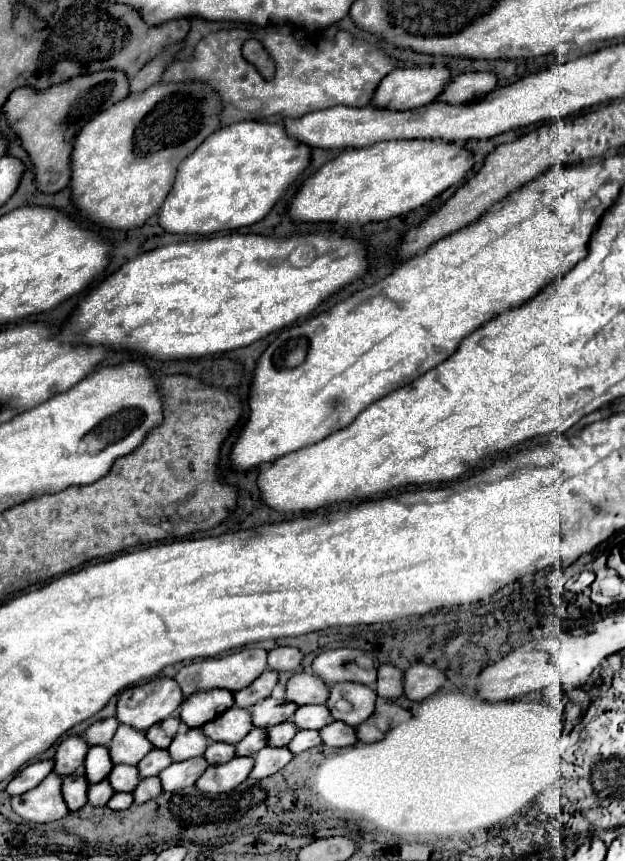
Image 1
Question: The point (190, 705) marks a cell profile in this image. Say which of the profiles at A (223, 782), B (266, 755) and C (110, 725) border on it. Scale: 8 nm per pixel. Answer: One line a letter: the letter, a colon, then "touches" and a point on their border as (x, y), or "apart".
A: apart
B: apart
C: apart

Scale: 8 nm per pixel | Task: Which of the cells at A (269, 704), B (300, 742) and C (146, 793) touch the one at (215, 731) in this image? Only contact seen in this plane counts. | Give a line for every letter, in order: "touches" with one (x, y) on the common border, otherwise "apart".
A: touches (251, 717)
B: apart
C: apart

